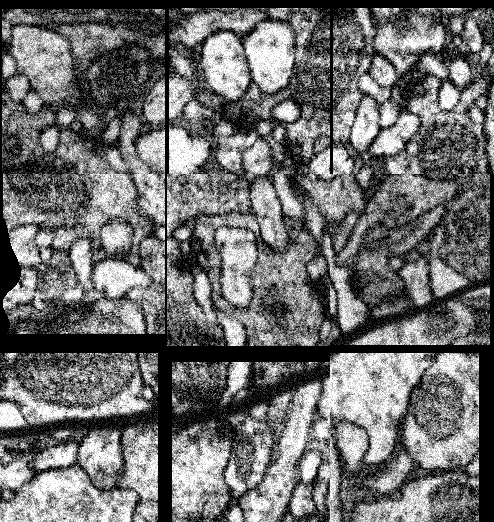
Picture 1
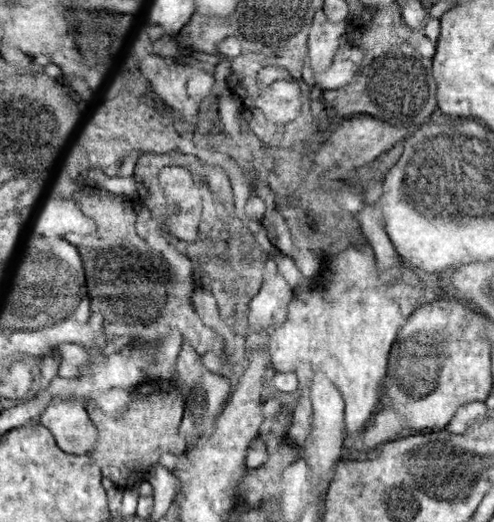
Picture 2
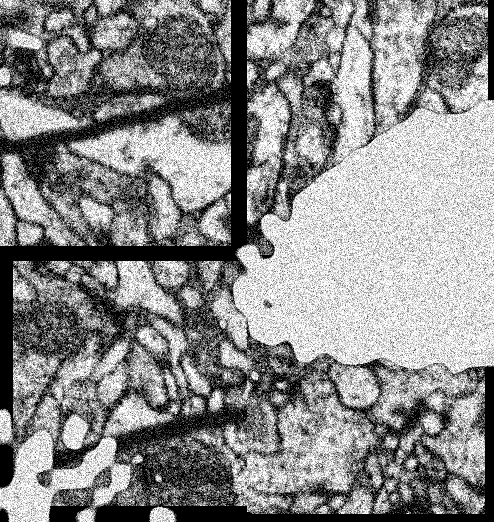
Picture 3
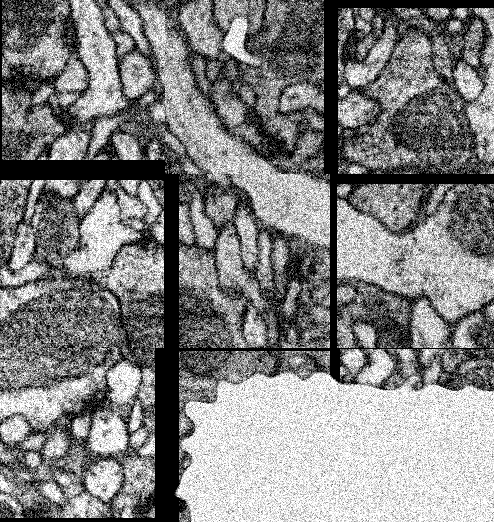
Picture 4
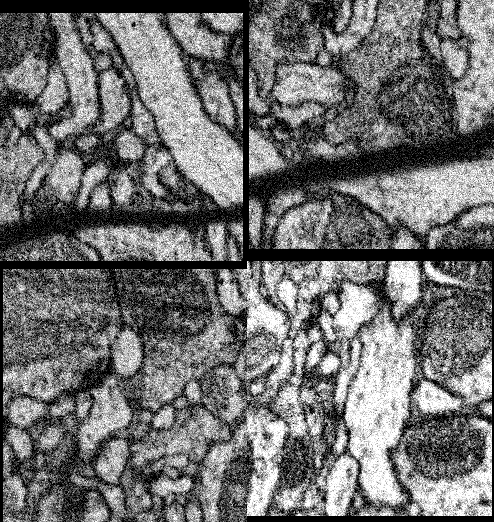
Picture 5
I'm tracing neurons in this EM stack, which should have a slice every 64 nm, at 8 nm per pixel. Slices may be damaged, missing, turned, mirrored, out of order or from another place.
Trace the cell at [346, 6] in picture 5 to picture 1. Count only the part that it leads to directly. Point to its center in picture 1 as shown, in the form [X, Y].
[382, 72]

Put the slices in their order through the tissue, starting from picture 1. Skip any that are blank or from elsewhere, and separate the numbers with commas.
1, 2, 3, 4, 5

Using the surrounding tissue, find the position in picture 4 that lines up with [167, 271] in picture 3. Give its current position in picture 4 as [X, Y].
[138, 76]

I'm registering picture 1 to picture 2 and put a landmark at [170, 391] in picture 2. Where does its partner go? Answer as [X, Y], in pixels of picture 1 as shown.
[216, 432]

